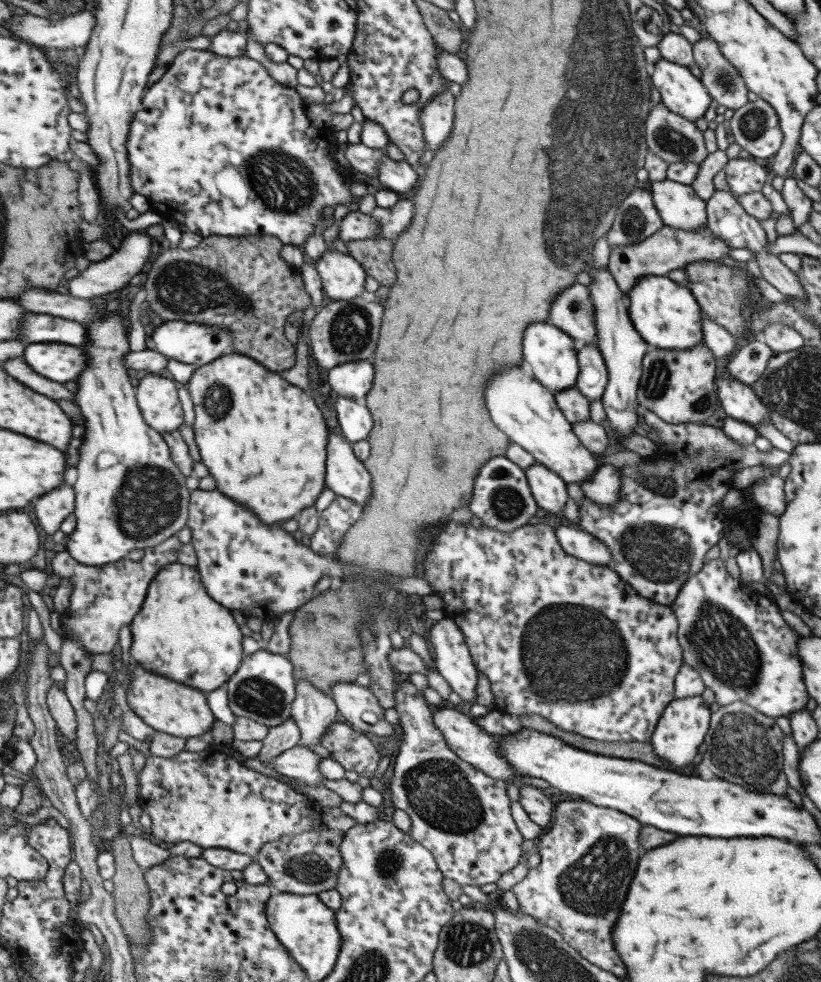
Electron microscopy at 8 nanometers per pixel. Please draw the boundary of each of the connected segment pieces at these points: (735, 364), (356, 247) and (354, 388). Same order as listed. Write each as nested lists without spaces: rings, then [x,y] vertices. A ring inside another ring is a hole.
[[[757,338],[728,358],[726,371],[740,383],[751,385],[761,376],[772,354],[774,353]]]
[[[386,238],[350,240],[346,242],[348,255],[354,258],[366,275],[372,276],[380,286],[391,288],[396,279],[396,271],[392,263],[394,241]]]
[[[359,359],[338,364],[327,374],[327,382],[333,392],[360,402],[371,388],[374,370],[370,360]]]

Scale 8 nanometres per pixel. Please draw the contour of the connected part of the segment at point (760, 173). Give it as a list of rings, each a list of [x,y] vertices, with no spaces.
[[[753,158],[729,159],[723,170],[730,192],[735,197],[759,191],[765,180],[769,179],[768,169],[755,163]]]

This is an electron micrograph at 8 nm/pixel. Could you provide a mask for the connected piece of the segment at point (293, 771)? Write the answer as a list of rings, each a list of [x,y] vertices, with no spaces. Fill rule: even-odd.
[[[298,744],[288,748],[270,760],[275,772],[294,780],[300,780],[307,786],[317,786],[323,779],[317,769],[320,757],[306,747]]]

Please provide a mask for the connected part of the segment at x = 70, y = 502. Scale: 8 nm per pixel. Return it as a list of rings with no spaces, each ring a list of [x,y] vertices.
[[[63,484],[57,492],[48,492],[41,496],[41,500],[33,500],[32,505],[34,519],[50,537],[60,530],[60,524],[73,512],[75,496],[72,486]]]

